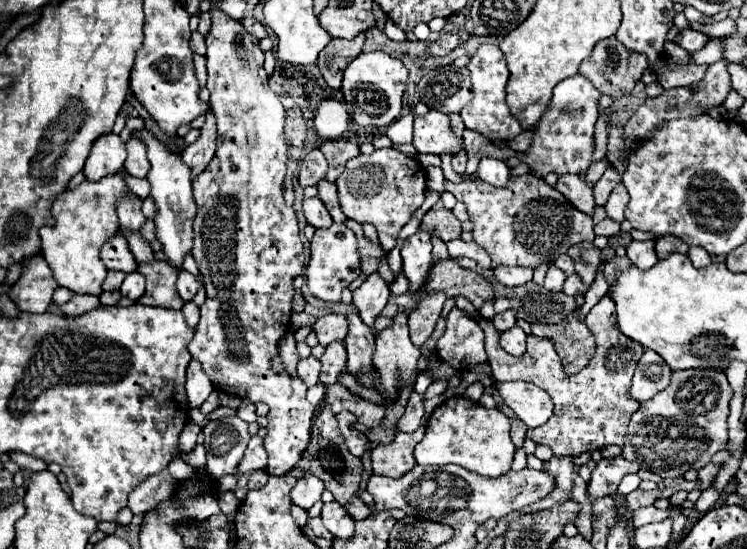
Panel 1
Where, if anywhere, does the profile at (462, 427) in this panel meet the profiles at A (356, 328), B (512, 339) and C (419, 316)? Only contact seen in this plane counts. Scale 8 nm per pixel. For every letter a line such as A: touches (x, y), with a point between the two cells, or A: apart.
A: apart
B: apart
C: apart

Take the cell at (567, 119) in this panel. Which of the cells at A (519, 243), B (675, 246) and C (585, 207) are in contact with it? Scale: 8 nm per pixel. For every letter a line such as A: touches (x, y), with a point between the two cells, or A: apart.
A: touches (537, 176)
B: apart
C: touches (569, 173)

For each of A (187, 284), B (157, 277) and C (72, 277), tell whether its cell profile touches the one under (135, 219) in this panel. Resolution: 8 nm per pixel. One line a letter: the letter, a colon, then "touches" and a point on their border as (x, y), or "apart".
A: apart
B: apart
C: touches (116, 210)

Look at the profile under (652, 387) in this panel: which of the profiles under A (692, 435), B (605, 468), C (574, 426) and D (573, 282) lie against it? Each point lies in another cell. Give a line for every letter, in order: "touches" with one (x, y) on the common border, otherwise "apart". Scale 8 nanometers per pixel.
A: touches (660, 391)
B: apart
C: touches (632, 377)
D: apart

